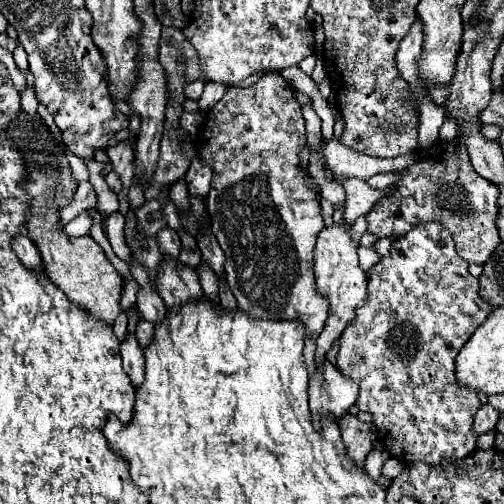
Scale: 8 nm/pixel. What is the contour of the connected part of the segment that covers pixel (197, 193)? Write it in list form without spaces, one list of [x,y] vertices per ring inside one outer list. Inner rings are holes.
[[[192,159],[188,173],[184,175],[188,183],[188,195],[190,197],[206,197],[210,191],[210,179],[212,179],[212,169],[204,165],[200,159]]]

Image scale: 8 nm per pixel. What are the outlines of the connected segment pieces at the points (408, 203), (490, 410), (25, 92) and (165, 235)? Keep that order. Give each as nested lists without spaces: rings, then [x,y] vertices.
[[[440,141],[430,151],[436,153],[444,149],[444,157],[418,157],[412,167],[400,173],[400,181],[396,183],[398,191],[374,205],[368,219],[368,231],[376,237],[402,237],[412,227],[422,221],[436,221],[444,225],[456,241],[458,255],[476,265],[484,265],[496,245],[500,245],[500,237],[496,231],[496,215],[498,215],[498,197],[500,191],[494,183],[480,177],[464,151],[464,145],[458,141]]]
[[[482,405],[476,415],[474,415],[474,431],[480,435],[480,433],[486,433],[490,429],[494,429],[496,421],[498,421],[498,411],[492,407],[492,405]]]
[[[26,85],[26,87],[20,91],[20,105],[22,105],[24,111],[28,111],[28,113],[36,113],[38,101],[36,101],[35,91],[30,85]]]
[[[170,227],[158,231],[158,245],[160,245],[160,251],[164,255],[170,255],[170,257],[178,257],[180,249],[182,249],[178,233],[174,229],[170,229]]]

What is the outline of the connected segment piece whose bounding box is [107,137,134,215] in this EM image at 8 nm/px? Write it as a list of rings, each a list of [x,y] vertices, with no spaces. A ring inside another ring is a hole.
[[[130,137],[115,146],[110,147],[107,150],[107,155],[112,164],[113,170],[119,174],[123,188],[118,195],[120,208],[119,211],[122,214],[127,214],[129,211],[128,192],[132,185],[134,172],[133,172],[133,160],[134,152],[130,147],[130,143],[134,140]]]

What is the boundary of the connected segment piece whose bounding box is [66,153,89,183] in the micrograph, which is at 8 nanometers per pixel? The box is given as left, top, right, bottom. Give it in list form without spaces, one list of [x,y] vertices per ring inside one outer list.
[[[66,153],[68,161],[72,170],[72,178],[78,183],[89,180],[89,172],[87,167],[81,162],[81,159],[76,157],[73,153]]]

